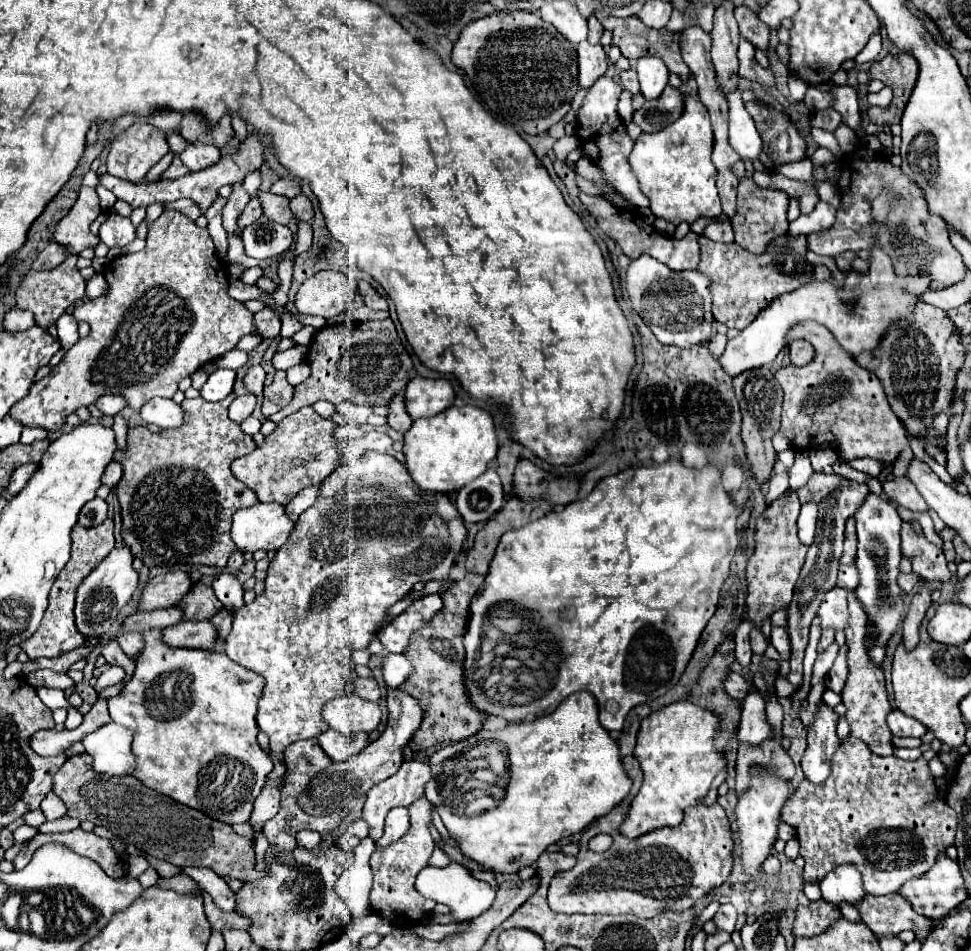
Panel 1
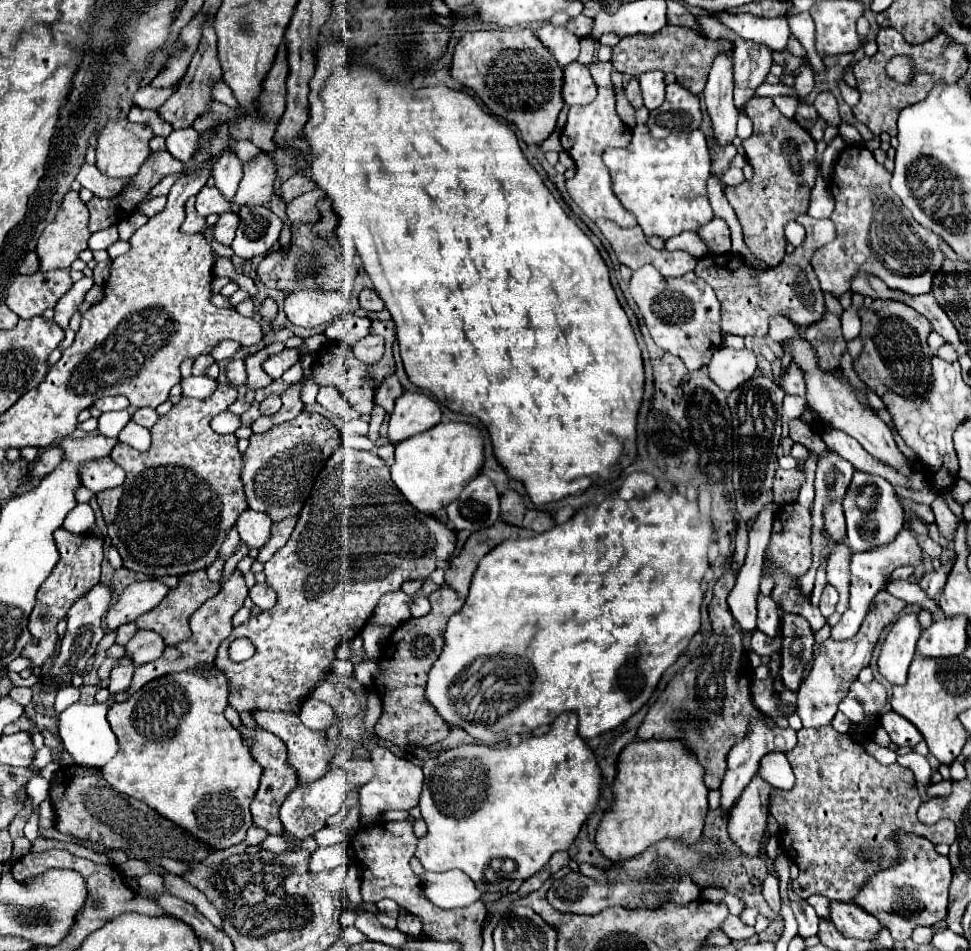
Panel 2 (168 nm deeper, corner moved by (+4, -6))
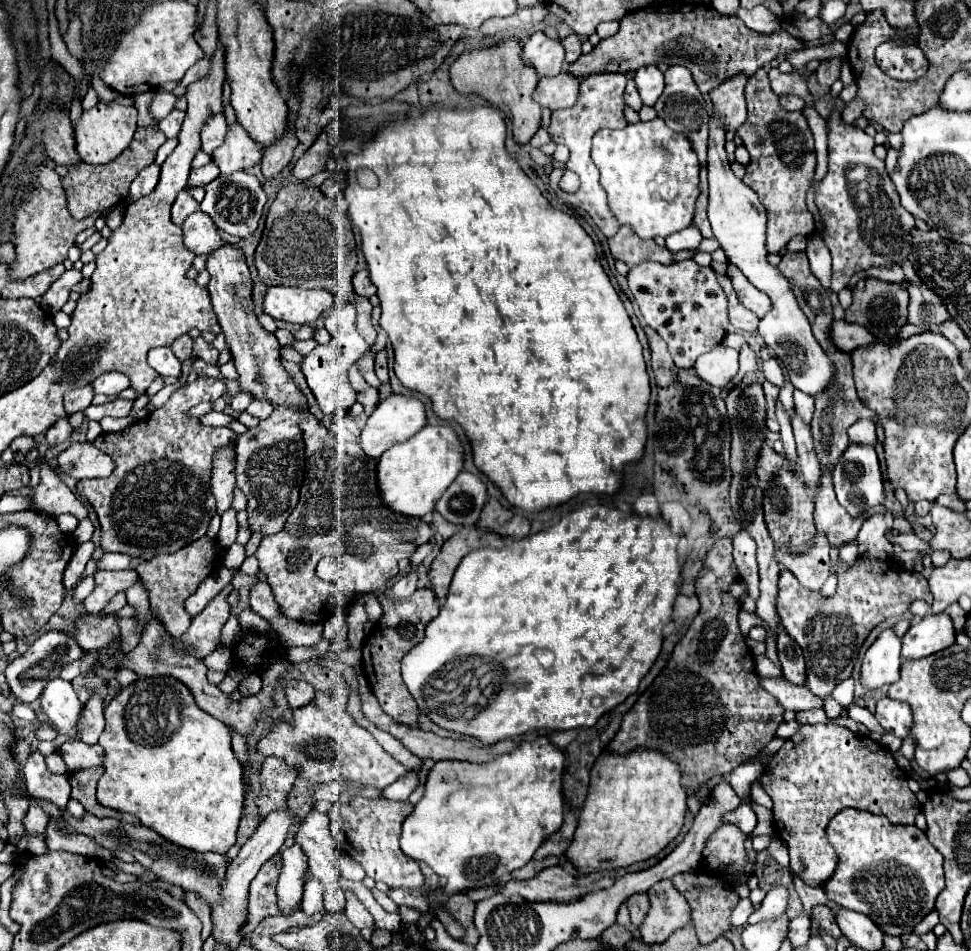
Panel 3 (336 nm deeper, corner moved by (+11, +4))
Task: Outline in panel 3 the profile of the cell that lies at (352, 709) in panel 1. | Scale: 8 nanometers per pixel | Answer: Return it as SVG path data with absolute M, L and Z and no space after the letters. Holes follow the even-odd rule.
M294 678L288 680L284 684L284 694L286 694L290 708L300 708L314 700L314 688L304 680L294 680Z

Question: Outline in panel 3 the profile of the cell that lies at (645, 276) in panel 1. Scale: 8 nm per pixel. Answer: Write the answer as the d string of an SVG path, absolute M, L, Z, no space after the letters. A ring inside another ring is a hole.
M696 260L674 264L642 262L630 268L628 286L646 324L664 338L678 368L692 368L696 358L716 348L728 332L726 294L710 266L700 266Z

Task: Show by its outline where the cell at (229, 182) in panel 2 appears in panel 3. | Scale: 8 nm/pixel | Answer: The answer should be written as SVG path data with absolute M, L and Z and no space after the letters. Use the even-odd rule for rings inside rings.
M214 114L208 118L208 122L202 126L200 130L200 140L202 140L202 150L212 154L212 150L216 146L220 146L224 142L224 136L226 136L226 120L224 120L224 114Z

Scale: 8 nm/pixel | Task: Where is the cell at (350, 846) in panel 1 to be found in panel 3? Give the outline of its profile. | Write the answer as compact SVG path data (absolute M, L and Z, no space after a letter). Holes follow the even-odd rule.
M298 845L287 848L280 856L282 870L278 874L278 910L282 916L290 916L300 910L308 858Z

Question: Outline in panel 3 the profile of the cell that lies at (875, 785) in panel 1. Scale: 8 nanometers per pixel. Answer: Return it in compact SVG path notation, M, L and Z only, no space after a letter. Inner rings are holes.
M804 724L800 730L786 740L786 744L772 756L764 774L760 776L764 790L774 802L776 818L776 838L782 840L790 852L790 870L800 876L806 884L820 888L836 868L836 852L826 838L826 826L842 808L858 808L872 814L886 816L892 824L914 824L920 804L908 788L908 776L902 772L892 756L892 752L868 736L858 736L848 728L828 724Z

